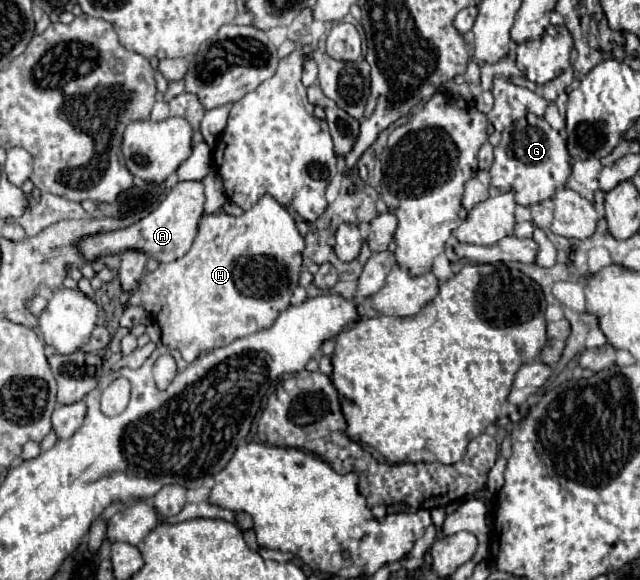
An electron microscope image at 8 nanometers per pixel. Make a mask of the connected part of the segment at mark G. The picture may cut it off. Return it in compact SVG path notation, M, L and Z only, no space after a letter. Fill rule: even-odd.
M532 113L502 131L502 141L498 147L494 147L494 155L496 159L490 169L490 183L500 191L514 189L518 205L534 205L550 199L554 191L564 187L566 179L570 177L570 155L566 141L542 117Z

